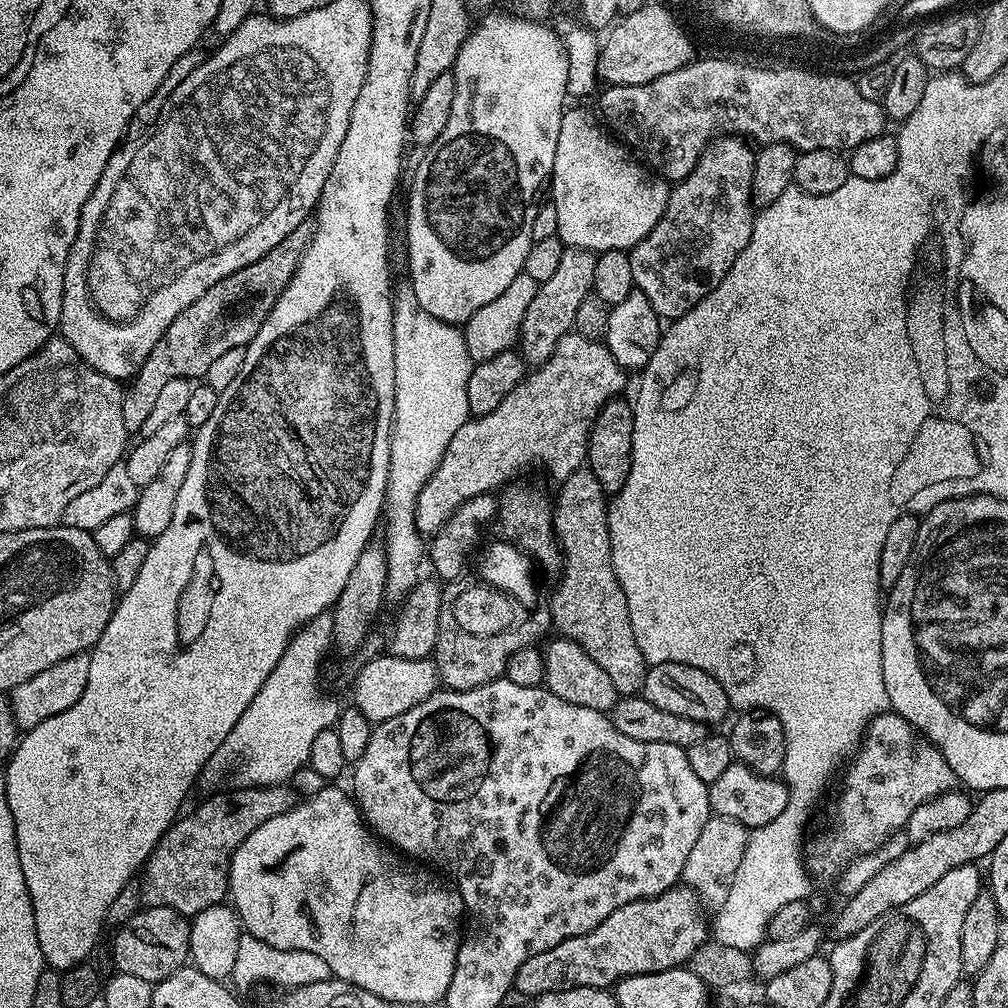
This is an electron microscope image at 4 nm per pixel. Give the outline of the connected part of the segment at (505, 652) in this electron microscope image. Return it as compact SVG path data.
M445 607L440 615L440 629L444 631L444 640L437 645L434 653L439 683L445 689L465 692L491 680L501 679L510 662L510 654L539 645L541 643L539 640L543 641L549 635L548 628L550 632L553 627L551 611L538 611L533 611L531 613L533 616L529 620L521 619L506 632L494 634L492 637L480 637L478 634L470 634L459 629L455 623L451 624L450 610Z

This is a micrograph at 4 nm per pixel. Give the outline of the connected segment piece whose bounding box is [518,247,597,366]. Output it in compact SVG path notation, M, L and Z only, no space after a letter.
M565 247L556 274L539 283L519 332L518 348L527 365L544 364L558 342L575 327L579 303L592 292L596 257L581 248Z

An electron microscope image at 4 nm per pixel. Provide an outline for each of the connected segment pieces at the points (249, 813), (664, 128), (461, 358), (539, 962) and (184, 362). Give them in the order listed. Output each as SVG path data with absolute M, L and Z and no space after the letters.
M271 784L265 788L236 786L233 789L233 792L220 792L217 796L202 801L196 812L190 813L189 816L181 815L156 843L156 849L148 856L148 863L144 865L138 880L140 899L147 907L166 906L193 918L207 907L225 903L228 896L228 871L234 850L238 850L238 846L246 842L246 838L250 838L250 834L258 826L270 822L270 818L278 814L286 814L286 810L290 810L298 802L298 796L291 792L288 784Z
M696 58L691 64L672 69L662 74L662 78L654 78L650 82L614 84L603 89L605 92L600 96L599 115L629 149L639 153L669 182L686 179L717 134L735 134L760 146L788 144L797 153L830 150L841 154L857 148L862 142L870 142L870 138L885 135L883 103L865 98L858 90L855 79L844 74L825 74L806 68L755 68L754 65L739 59Z
M397 287L392 310L394 338L394 386L396 412L392 416L392 441L388 490L384 494L388 533L382 539L388 556L389 593L403 597L421 579L420 563L426 560L426 544L416 529L416 503L422 486L436 472L450 438L470 418L467 406L467 382L474 363L467 353L464 333L457 325L447 324L434 314L426 314L411 287Z
M677 886L668 888L660 896L651 896L645 900L635 900L610 914L594 930L586 934L578 934L574 938L566 938L566 942L558 942L558 946L550 946L550 950L542 950L542 954L534 954L534 958L526 958L522 966L518 966L518 974L514 985L515 991L524 996L535 998L542 994L550 994L558 990L570 990L578 986L594 986L611 989L622 978L638 974L654 974L662 970L670 970L687 965L689 958L710 936L710 924L704 921L705 905L693 888Z
M308 222L290 230L290 234L286 234L286 238L274 246L274 250L262 254L258 262L242 266L242 270L230 274L230 278L222 278L222 282L210 286L210 290L206 290L206 294L202 294L194 306L186 306L186 310L182 310L182 314L170 322L158 346L150 350L150 358L142 362L136 375L127 381L124 388L122 422L129 434L139 433L142 422L146 422L166 382L174 382L174 378L195 381L207 377L210 365L221 354L226 354L226 350L248 347L258 330L262 330L262 322L266 322L270 310L274 310L274 302L278 302L282 290L286 290L296 267L300 265L312 240L312 230L313 225Z

